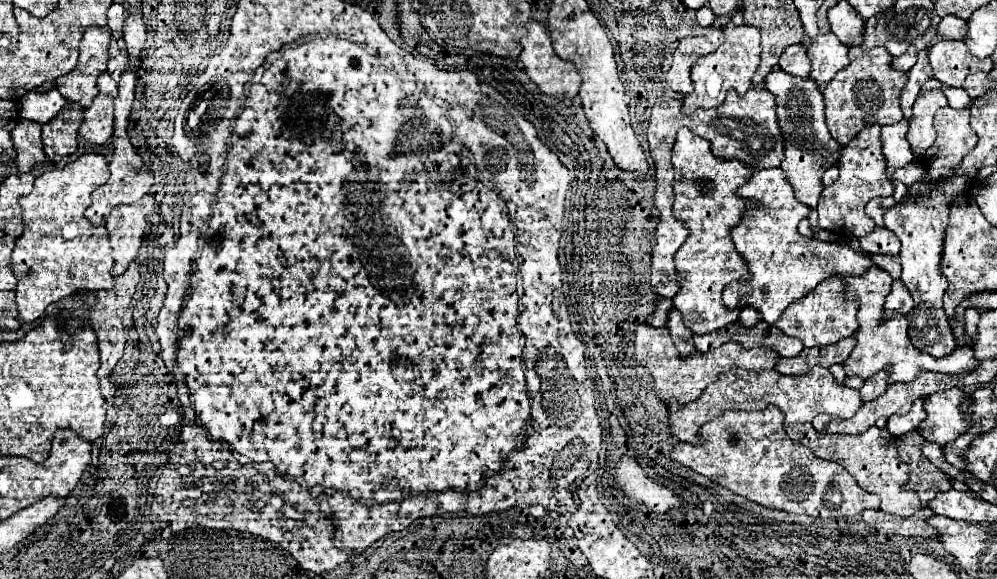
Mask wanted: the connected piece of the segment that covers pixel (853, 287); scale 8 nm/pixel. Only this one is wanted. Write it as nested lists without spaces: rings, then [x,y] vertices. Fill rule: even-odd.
[[[872,268],[866,274],[862,274],[862,278],[852,278],[846,276],[846,294],[848,298],[854,298],[860,302],[860,310],[858,310],[858,324],[860,328],[856,330],[856,348],[850,354],[848,362],[844,362],[846,374],[856,374],[864,380],[868,380],[870,376],[874,376],[876,372],[884,370],[888,372],[888,384],[894,382],[912,382],[922,370],[930,370],[930,372],[942,372],[942,374],[968,374],[976,368],[978,360],[972,354],[972,348],[968,350],[960,350],[956,348],[952,354],[944,356],[944,358],[932,358],[930,354],[924,354],[920,350],[916,350],[908,338],[908,328],[906,328],[906,318],[904,314],[896,314],[896,318],[892,320],[882,320],[884,314],[884,300],[890,294],[890,286],[892,286],[892,278],[886,270],[880,268]]]

